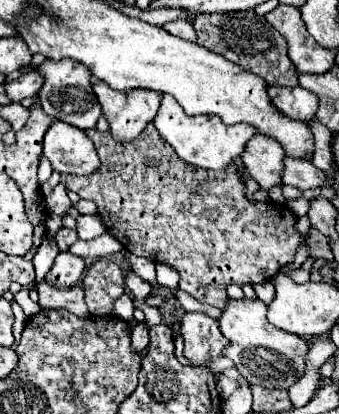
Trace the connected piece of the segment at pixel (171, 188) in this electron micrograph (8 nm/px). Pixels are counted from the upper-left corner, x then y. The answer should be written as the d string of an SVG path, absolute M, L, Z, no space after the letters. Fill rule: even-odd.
M148 124L148 128L144 128L144 132L140 132L140 136L128 144L116 144L108 130L100 132L92 128L86 134L96 144L102 164L92 176L66 176L66 188L98 206L98 214L108 232L118 238L128 252L178 270L180 288L198 302L224 310L228 304L226 288L230 284L254 286L258 282L272 280L282 266L294 260L296 248L304 240L294 228L294 214L288 206L278 202L248 200L244 194L244 182L238 178L234 164L220 172L192 168L190 164L184 164L184 160L180 160L180 156L176 156L176 152L172 152L164 140L160 140L154 124Z

